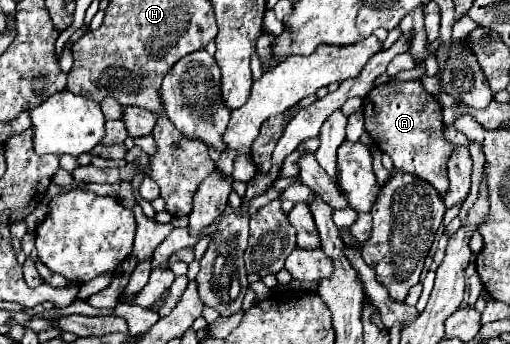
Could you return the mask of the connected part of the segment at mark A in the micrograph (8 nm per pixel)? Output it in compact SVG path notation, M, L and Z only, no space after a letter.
M389 80L379 84L363 98L363 114L365 114L365 130L371 134L381 152L389 154L393 166L407 174L415 174L417 178L431 184L439 190L439 196L445 198L449 190L447 178L447 158L455 148L443 138L443 118L441 106L433 98L433 94L425 92L419 80L397 82Z

